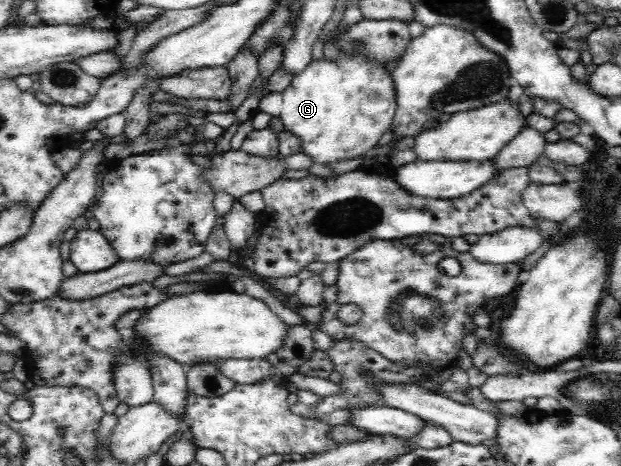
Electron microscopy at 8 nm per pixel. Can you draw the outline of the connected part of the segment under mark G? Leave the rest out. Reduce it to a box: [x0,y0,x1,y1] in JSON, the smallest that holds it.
[277,55,397,163]

